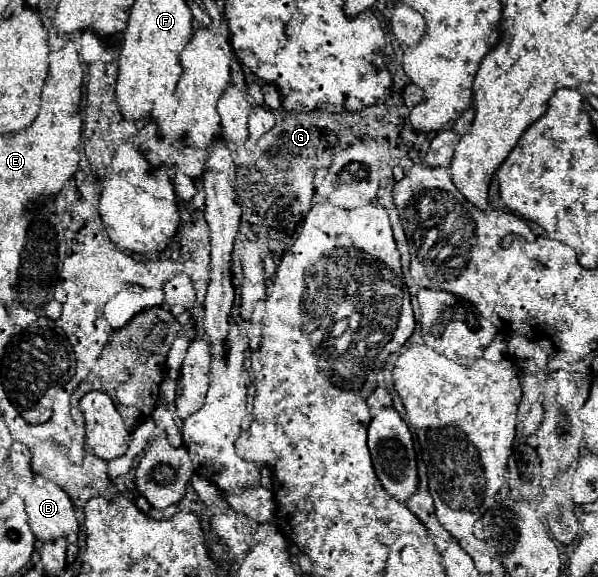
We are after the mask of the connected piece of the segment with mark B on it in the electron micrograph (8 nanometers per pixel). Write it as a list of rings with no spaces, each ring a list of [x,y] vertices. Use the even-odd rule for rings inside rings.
[[[53,481],[31,489],[25,497],[25,511],[31,533],[43,541],[77,531],[71,499]]]

